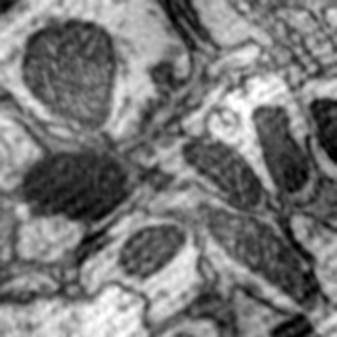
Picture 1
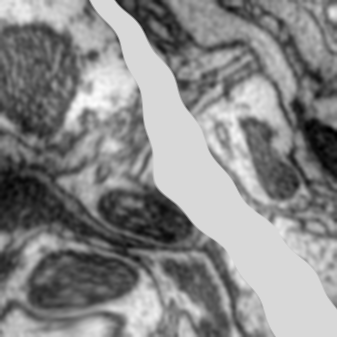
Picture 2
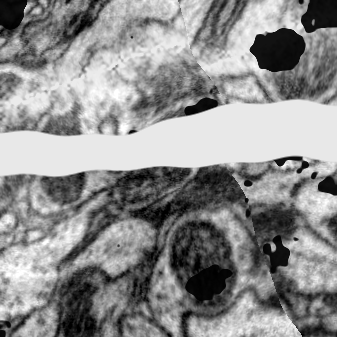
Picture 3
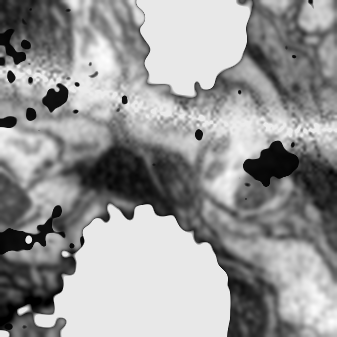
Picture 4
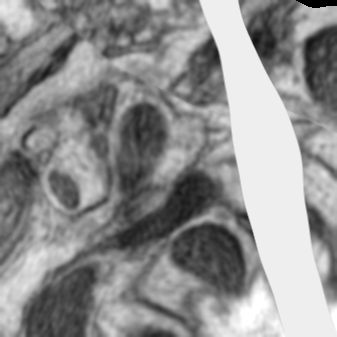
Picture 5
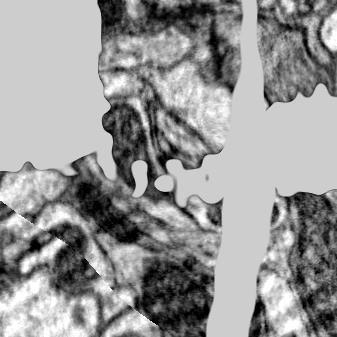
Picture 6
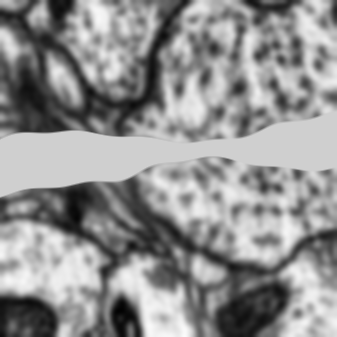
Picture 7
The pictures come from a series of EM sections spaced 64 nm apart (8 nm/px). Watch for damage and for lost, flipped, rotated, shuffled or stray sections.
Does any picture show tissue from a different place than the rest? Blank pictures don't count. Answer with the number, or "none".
7

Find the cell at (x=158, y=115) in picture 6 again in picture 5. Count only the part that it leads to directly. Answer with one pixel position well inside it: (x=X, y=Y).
(x=42, y=137)

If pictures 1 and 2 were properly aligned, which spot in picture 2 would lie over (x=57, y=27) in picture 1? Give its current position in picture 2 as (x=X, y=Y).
(x=24, y=33)

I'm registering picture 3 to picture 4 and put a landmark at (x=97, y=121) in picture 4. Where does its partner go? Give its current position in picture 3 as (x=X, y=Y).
(x=246, y=172)

